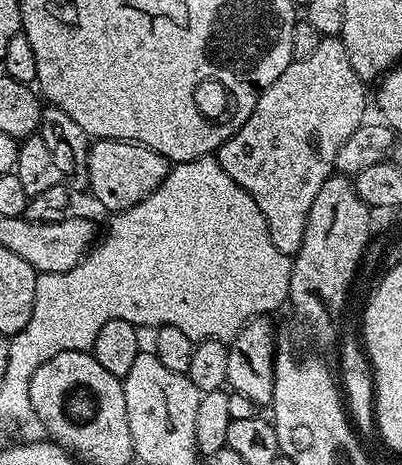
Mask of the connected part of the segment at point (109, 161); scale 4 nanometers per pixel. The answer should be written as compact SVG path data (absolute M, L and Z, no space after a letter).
M99 138L87 150L87 188L95 195L96 202L111 214L129 210L149 198L149 194L165 182L168 171L169 161L163 153L131 140Z

